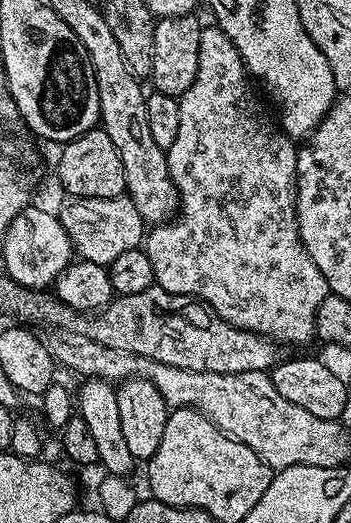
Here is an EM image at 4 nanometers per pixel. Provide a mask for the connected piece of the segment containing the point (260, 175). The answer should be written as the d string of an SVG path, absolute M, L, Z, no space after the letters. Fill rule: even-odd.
M216 24L203 25L200 32L200 56L196 68L196 80L192 80L192 88L184 92L178 99L180 104L180 129L176 132L176 141L172 148L166 151L166 167L170 173L170 179L178 190L178 212L176 217L168 222L155 225L154 230L145 235L144 249L148 260L152 260L152 272L154 281L169 294L188 294L192 298L206 303L211 310L215 310L228 324L236 328L244 328L248 332L262 334L265 338L273 338L279 344L290 346L302 346L311 337L315 337L316 312L322 301L330 293L324 276L320 276L320 268L308 256L308 248L300 240L298 221L296 220L296 192L294 182L298 178L296 172L296 160L298 159L298 146L295 139L288 137L282 131L281 125L272 117L271 111L262 107L260 99L254 95L252 79L246 73L246 66L242 63L240 52L236 52L236 44L224 36L224 32Z

